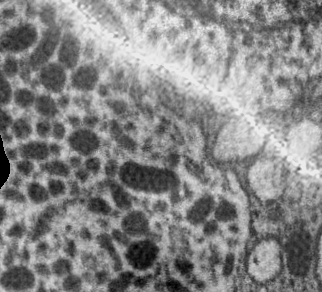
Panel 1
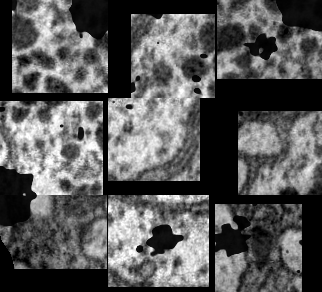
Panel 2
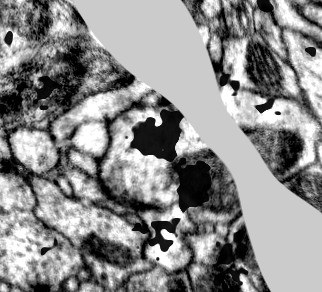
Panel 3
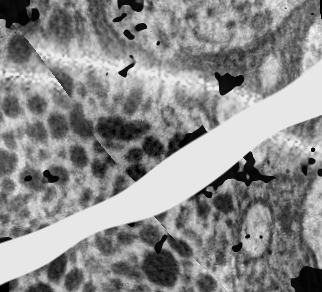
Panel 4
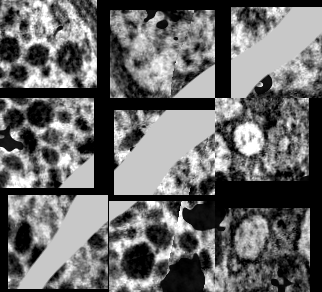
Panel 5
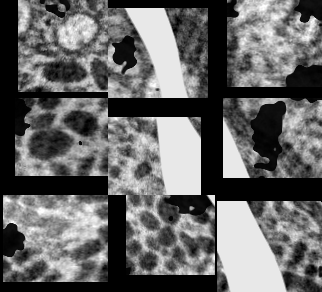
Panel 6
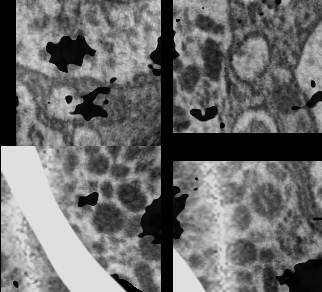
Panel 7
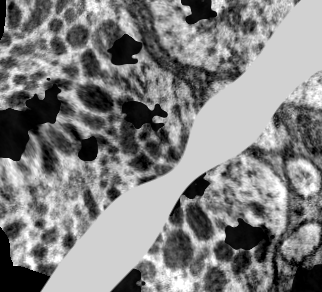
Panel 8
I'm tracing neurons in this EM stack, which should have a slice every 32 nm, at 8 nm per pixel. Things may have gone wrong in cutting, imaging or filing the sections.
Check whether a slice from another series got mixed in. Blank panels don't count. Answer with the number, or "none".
3

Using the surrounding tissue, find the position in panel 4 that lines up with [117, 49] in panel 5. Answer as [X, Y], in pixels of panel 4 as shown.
[98, 0]

